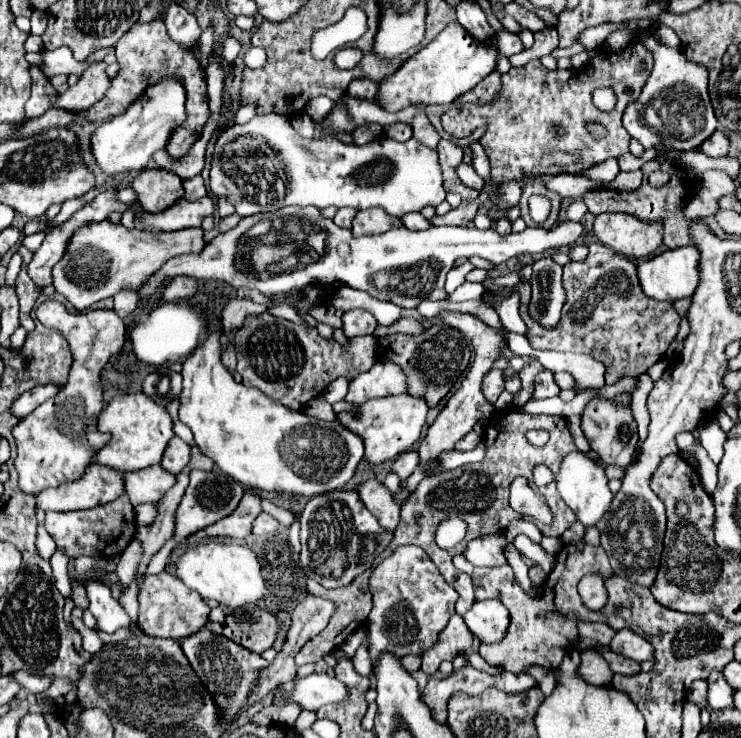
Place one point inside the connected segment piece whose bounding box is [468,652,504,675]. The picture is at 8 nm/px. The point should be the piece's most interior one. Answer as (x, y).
(475, 659)

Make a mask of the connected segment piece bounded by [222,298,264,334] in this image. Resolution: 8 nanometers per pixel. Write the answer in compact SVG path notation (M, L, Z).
M232 298L222 310L222 326L224 334L230 334L234 328L240 328L246 316L254 312L264 312L264 306L248 300L248 298Z

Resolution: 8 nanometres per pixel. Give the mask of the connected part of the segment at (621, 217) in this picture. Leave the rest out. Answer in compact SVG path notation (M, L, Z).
M598 214L594 234L614 252L628 258L646 258L662 248L662 222L642 222L632 214Z

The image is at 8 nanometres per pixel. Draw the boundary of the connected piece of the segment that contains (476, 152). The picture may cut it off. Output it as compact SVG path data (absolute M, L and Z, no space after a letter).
M472 142L470 150L472 150L472 166L474 166L474 170L478 172L478 176L484 178L484 182L488 182L488 156L486 156L482 144Z

